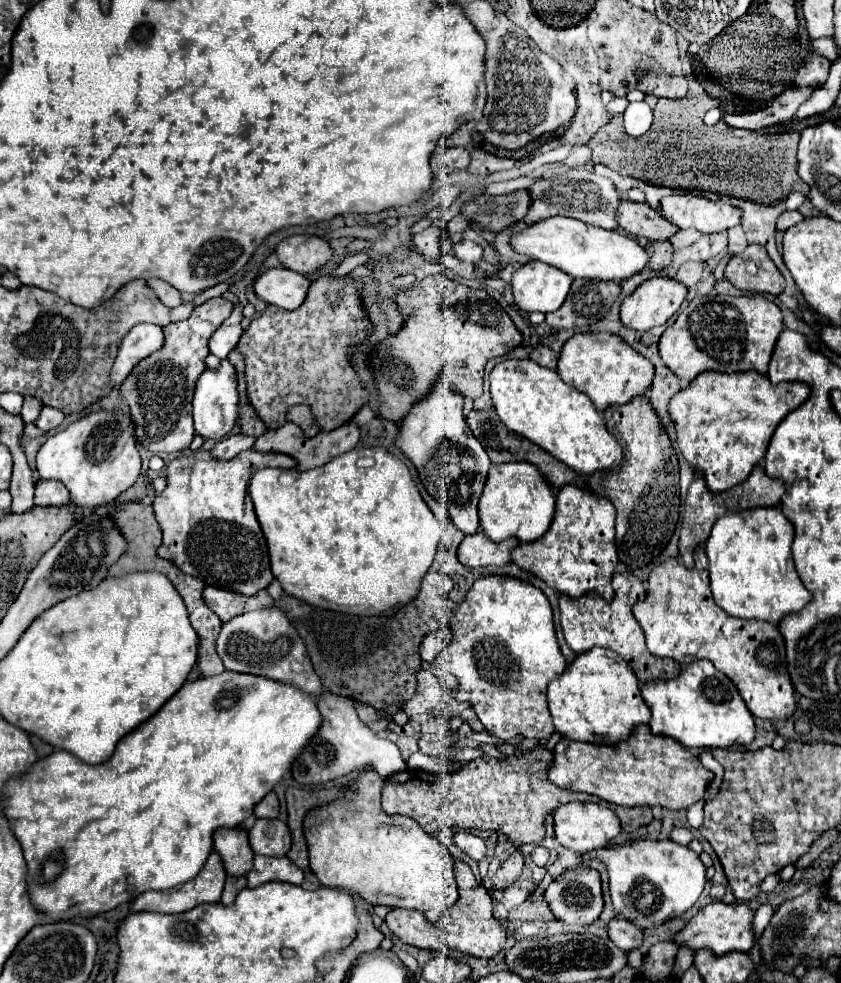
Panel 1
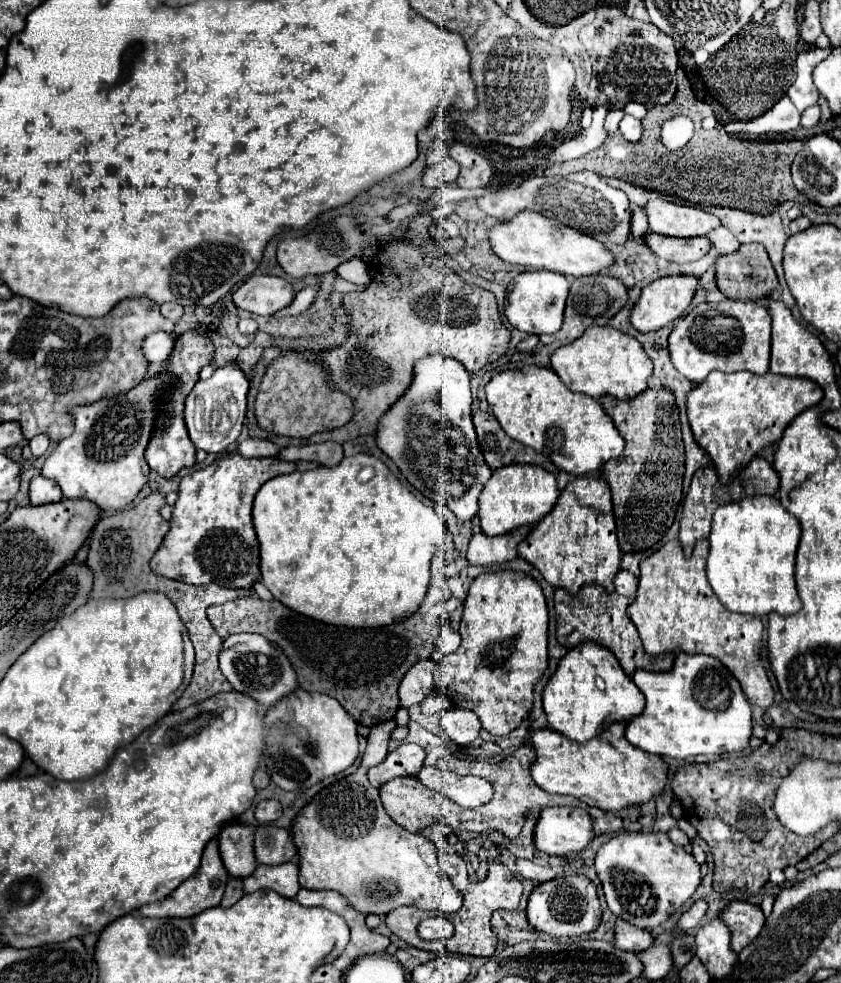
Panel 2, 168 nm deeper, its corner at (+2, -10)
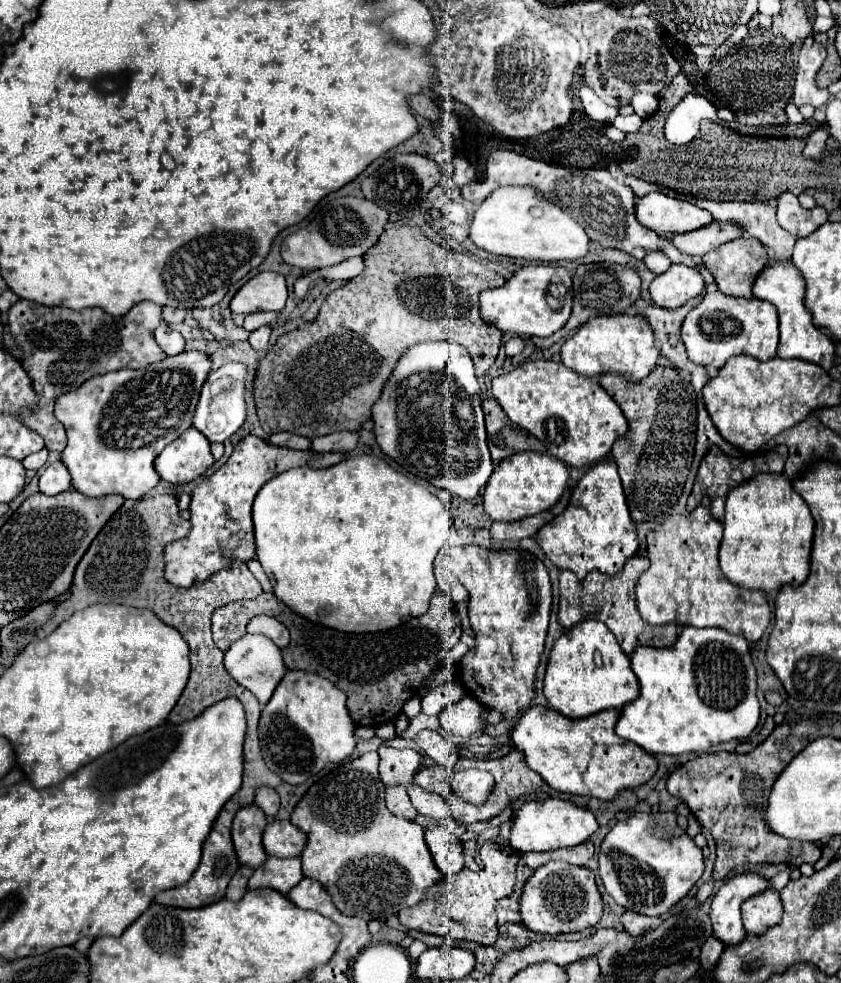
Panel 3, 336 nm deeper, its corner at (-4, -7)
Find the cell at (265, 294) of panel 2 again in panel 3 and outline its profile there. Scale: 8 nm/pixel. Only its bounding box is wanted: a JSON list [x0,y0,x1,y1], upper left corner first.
[233,271,287,313]

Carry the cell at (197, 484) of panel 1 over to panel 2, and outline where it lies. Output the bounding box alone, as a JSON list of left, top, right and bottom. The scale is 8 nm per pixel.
[151,450,307,588]

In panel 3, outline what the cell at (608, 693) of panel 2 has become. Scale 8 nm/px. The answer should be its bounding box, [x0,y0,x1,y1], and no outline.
[543,621,639,719]

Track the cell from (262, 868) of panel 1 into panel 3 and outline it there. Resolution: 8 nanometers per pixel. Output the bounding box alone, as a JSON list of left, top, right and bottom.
[249,857,303,895]

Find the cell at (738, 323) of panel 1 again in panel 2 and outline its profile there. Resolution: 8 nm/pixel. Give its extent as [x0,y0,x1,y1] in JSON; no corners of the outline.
[669,300,771,384]

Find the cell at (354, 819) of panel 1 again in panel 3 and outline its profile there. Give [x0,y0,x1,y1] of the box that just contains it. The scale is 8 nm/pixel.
[291,751,443,921]

